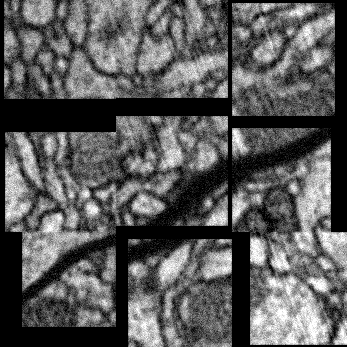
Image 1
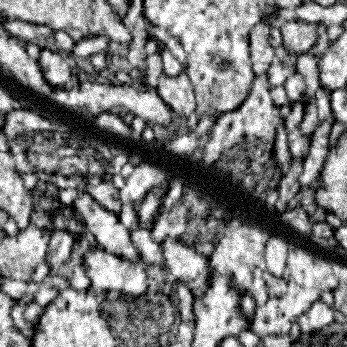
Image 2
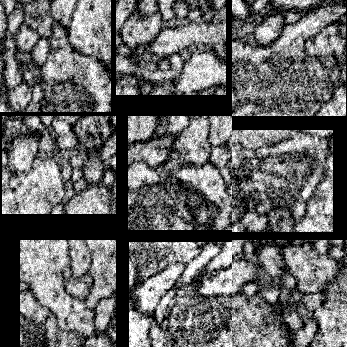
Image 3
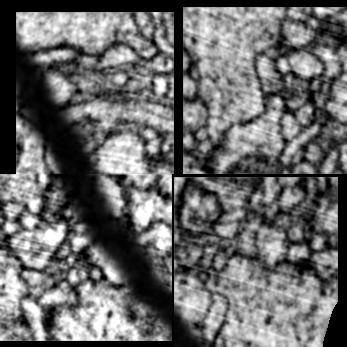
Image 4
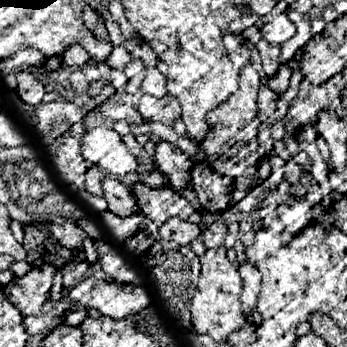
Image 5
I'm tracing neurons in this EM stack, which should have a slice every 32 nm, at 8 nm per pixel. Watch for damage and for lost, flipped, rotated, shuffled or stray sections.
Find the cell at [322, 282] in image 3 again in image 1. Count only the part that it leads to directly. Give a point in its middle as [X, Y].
[346, 247]

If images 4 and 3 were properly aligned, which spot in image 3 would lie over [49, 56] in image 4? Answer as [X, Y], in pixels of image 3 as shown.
[284, 0]

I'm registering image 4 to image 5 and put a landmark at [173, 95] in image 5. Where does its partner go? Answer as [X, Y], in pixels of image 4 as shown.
[201, 105]

